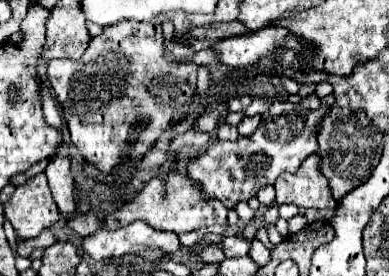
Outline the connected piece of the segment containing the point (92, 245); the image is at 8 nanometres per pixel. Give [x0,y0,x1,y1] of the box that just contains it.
[84,222,180,260]

